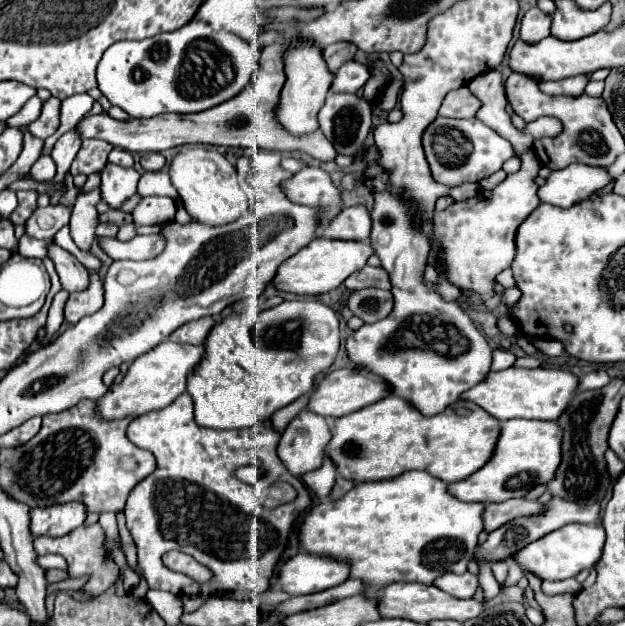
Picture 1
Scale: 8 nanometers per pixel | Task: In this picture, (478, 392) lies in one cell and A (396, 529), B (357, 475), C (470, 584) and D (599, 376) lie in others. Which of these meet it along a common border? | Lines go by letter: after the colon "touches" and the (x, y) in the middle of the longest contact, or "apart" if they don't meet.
A: apart
B: touches (482, 408)
C: apart
D: touches (578, 383)

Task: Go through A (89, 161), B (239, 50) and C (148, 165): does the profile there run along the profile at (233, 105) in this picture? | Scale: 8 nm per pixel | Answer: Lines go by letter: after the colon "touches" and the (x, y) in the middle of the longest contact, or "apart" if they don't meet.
A: touches (100, 139)
B: touches (191, 112)
C: touches (152, 152)

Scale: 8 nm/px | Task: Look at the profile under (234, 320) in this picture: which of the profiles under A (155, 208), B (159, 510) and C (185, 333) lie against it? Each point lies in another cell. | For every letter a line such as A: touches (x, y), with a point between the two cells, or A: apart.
A: apart
B: touches (212, 427)
C: touches (209, 331)

